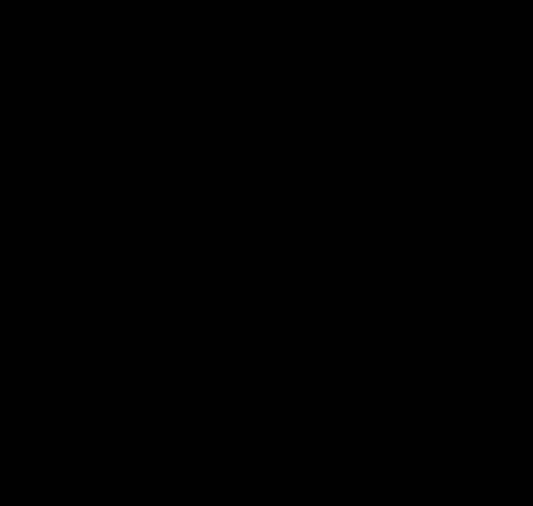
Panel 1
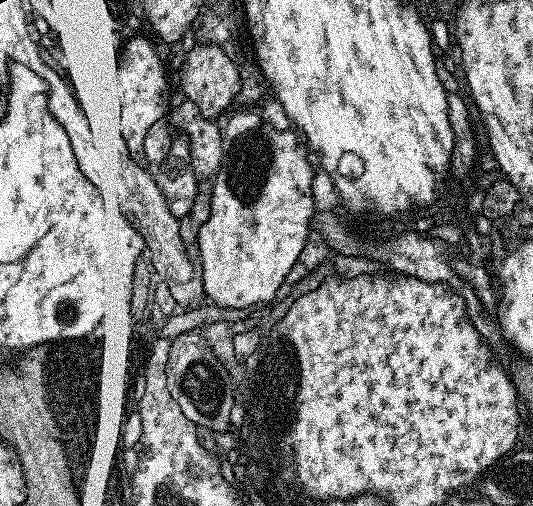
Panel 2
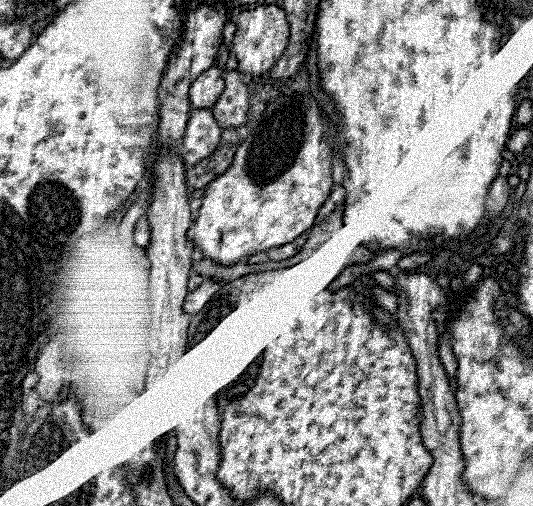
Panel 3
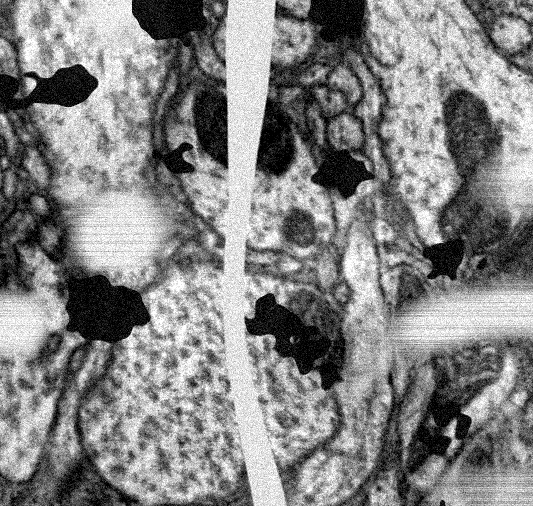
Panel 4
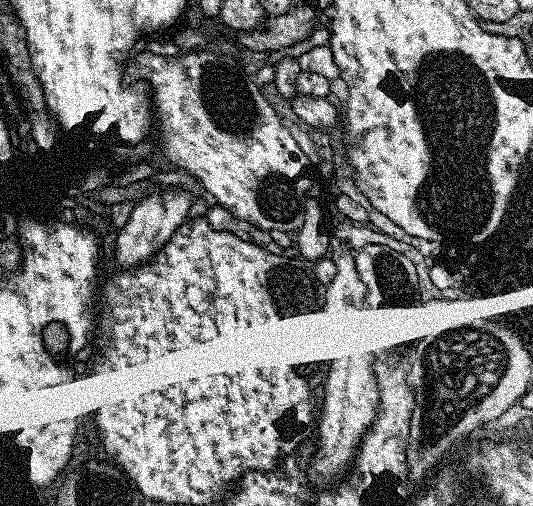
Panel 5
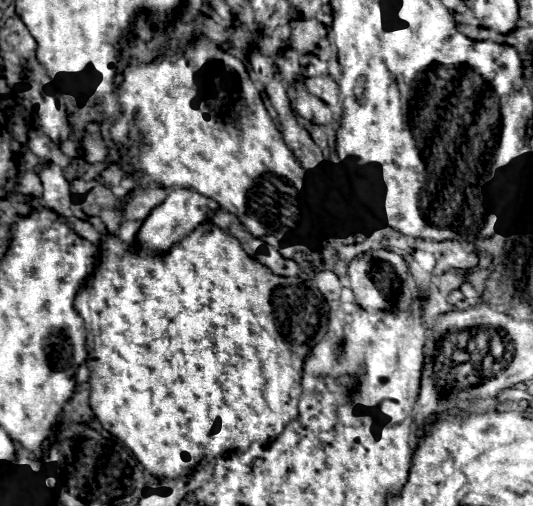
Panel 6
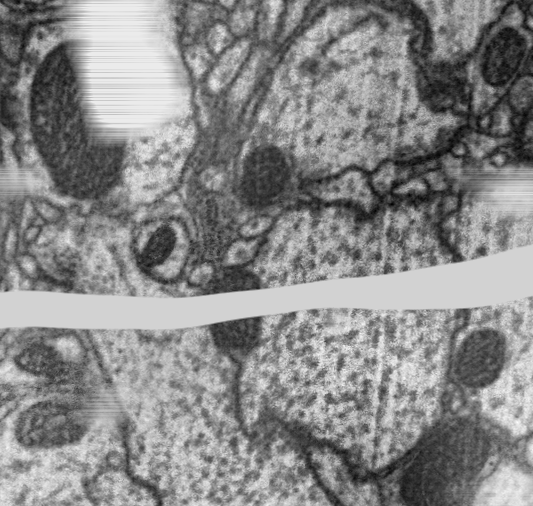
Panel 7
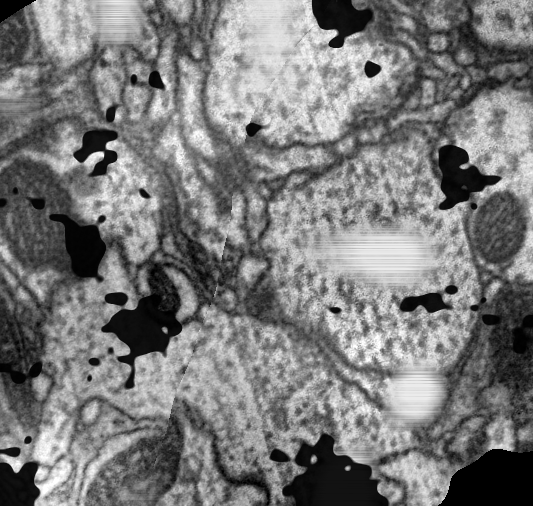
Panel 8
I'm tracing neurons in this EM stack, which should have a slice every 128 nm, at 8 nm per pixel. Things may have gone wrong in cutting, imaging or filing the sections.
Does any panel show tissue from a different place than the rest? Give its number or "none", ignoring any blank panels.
none

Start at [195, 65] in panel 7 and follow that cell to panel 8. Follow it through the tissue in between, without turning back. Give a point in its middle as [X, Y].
[108, 77]

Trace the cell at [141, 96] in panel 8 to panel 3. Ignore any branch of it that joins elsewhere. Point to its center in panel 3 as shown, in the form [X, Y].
[204, 93]

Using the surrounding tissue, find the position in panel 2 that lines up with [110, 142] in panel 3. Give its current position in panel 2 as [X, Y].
[89, 225]

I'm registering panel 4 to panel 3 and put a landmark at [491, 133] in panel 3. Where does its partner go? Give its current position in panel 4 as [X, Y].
[41, 120]

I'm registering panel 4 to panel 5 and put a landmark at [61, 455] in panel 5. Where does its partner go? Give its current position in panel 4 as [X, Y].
[33, 439]

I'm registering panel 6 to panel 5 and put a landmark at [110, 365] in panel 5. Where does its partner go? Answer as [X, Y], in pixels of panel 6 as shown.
[113, 378]

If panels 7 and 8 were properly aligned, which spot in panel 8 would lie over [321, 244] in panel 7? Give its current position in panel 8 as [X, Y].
[324, 224]

